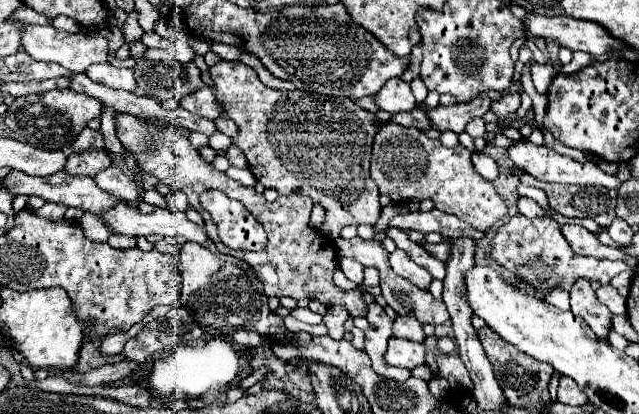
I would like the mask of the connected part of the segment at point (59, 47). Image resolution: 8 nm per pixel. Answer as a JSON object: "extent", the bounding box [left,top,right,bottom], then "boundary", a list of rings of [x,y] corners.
{"extent":[21,23,109,73],"boundary":[[[25,23],[21,29],[21,45],[25,51],[37,59],[37,61],[55,61],[63,65],[65,69],[71,69],[75,73],[83,73],[93,63],[105,63],[109,61],[109,47],[107,39],[101,37],[97,31],[79,31],[79,33],[67,33],[59,31],[53,25],[29,25]]]}

